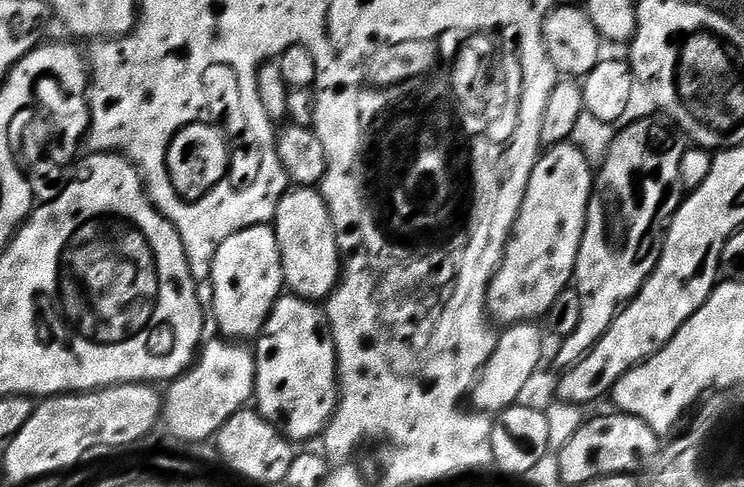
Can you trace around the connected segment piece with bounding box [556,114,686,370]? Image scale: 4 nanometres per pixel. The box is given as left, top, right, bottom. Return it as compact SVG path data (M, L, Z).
M660 114L643 117L632 124L625 123L615 133L605 162L594 176L588 221L582 246L578 250L574 286L582 298L582 319L578 321L574 334L559 341L560 349L556 352L557 369L563 370L577 364L600 341L602 334L610 330L617 312L640 293L646 278L654 270L660 257L664 233L668 231L668 223L672 221L682 199L680 167L685 147L680 129L673 121Z

